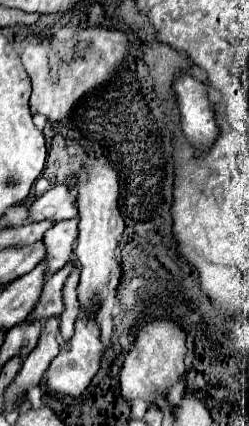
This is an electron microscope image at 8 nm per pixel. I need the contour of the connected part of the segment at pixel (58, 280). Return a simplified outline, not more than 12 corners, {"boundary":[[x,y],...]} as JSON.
{"boundary":[[73,264],[47,278],[33,320],[63,312],[63,286]]}

